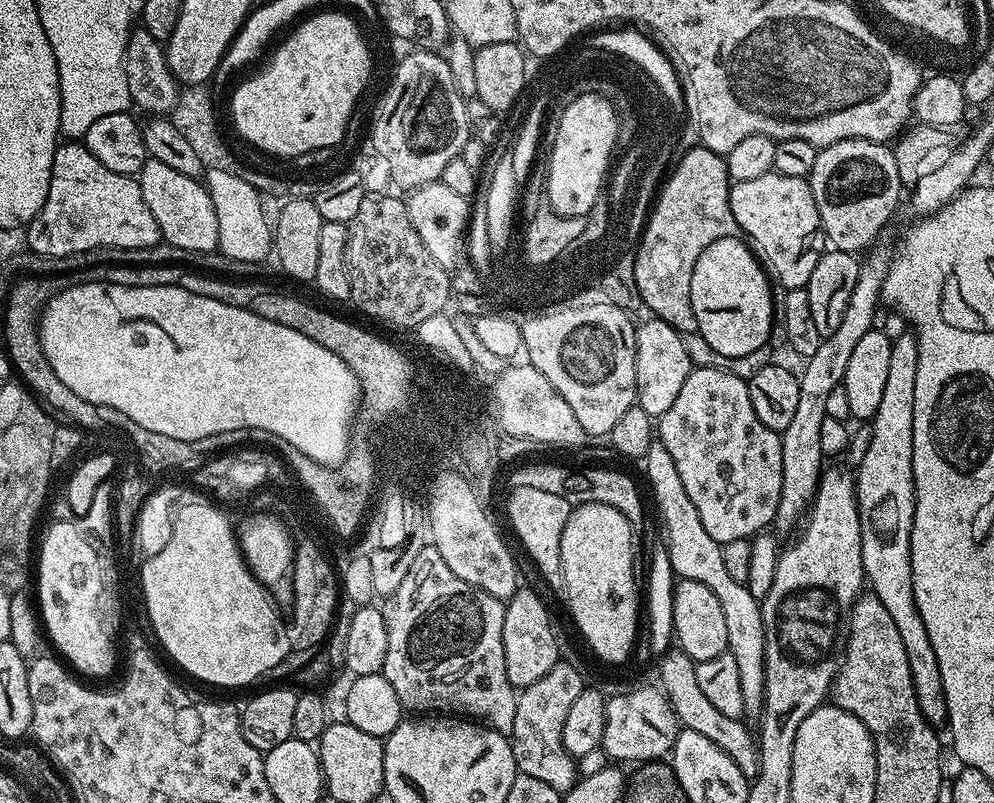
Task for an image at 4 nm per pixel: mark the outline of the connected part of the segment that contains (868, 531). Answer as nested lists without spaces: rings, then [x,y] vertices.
[[[911,331],[904,332],[892,341],[882,402],[870,421],[870,446],[862,448],[864,457],[861,458],[860,469],[855,470],[854,477],[861,524],[862,566],[867,587],[871,595],[876,596],[882,606],[886,606],[898,634],[902,634],[902,646],[906,649],[906,660],[910,662],[914,694],[918,698],[918,710],[922,710],[922,718],[930,725],[944,726],[948,722],[948,707],[946,694],[942,690],[942,670],[938,670],[934,646],[930,646],[930,636],[926,634],[922,614],[918,614],[918,606],[914,602],[910,566],[910,534],[916,505],[916,491],[912,485],[912,463],[914,382],[917,375],[918,342]]]

